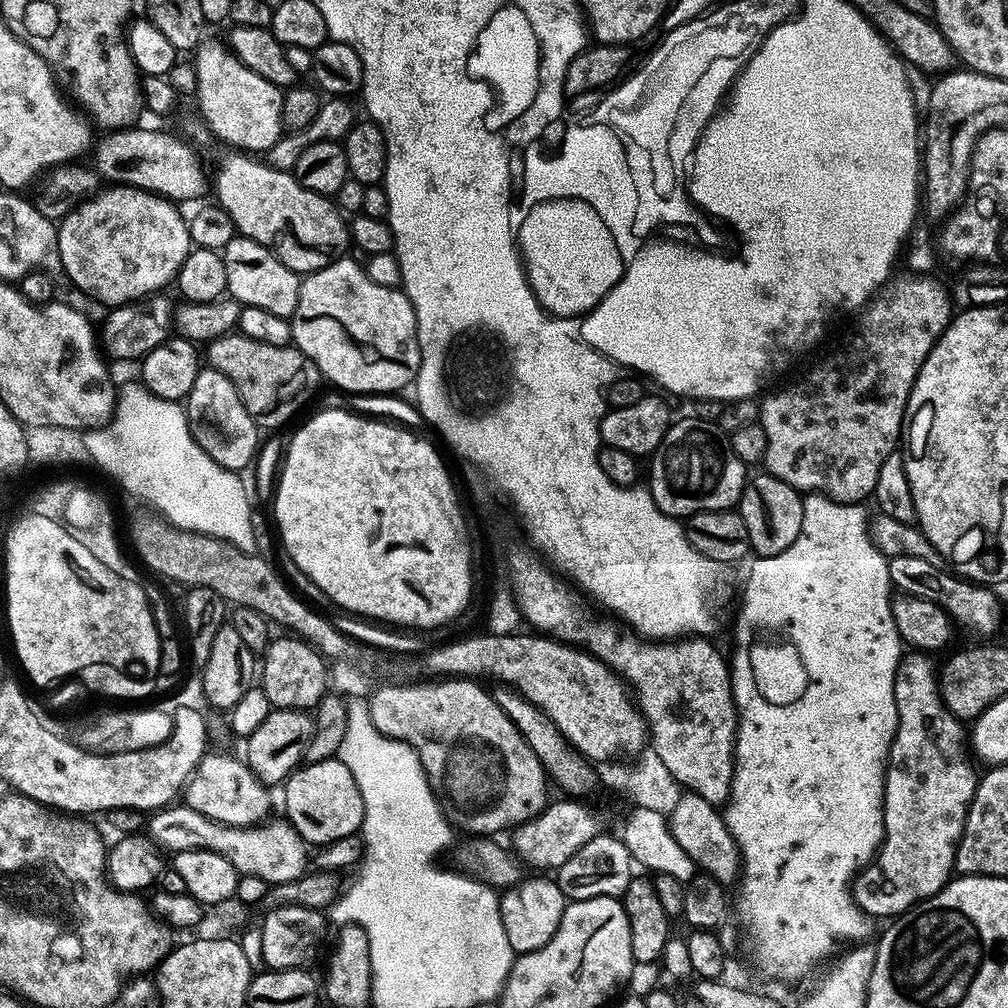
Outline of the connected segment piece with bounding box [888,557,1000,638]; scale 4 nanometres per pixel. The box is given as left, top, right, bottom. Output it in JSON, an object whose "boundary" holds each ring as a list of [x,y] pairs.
{"boundary":[[[894,557],[888,561],[889,581],[901,593],[921,596],[948,611],[957,625],[977,632],[980,638],[992,638],[1000,628],[1000,604],[991,587],[961,578],[943,567],[932,566],[925,558]]]}

